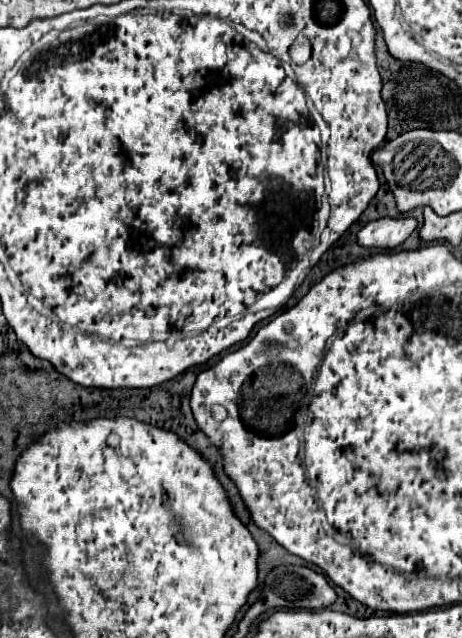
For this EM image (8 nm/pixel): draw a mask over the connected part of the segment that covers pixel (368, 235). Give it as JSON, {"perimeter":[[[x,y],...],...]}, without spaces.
{"perimeter":[[[399,216],[397,220],[379,218],[359,230],[357,244],[363,248],[393,250],[399,244],[403,244],[415,228],[417,228],[417,220],[411,216]]]}

